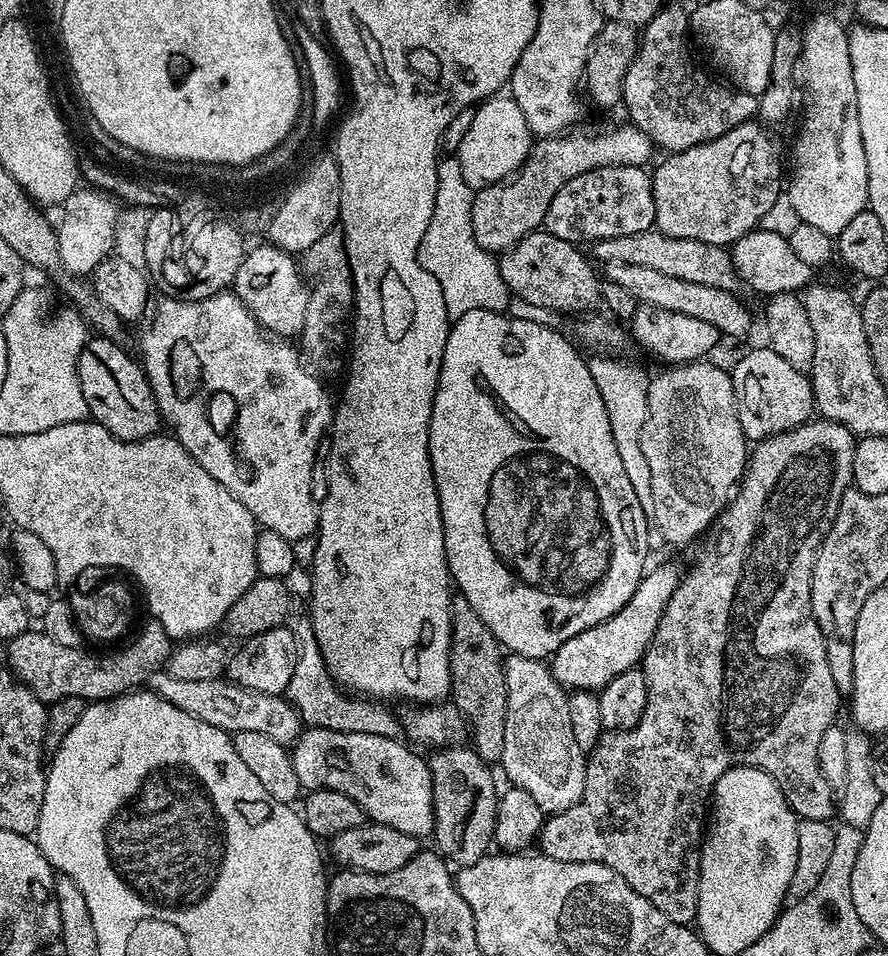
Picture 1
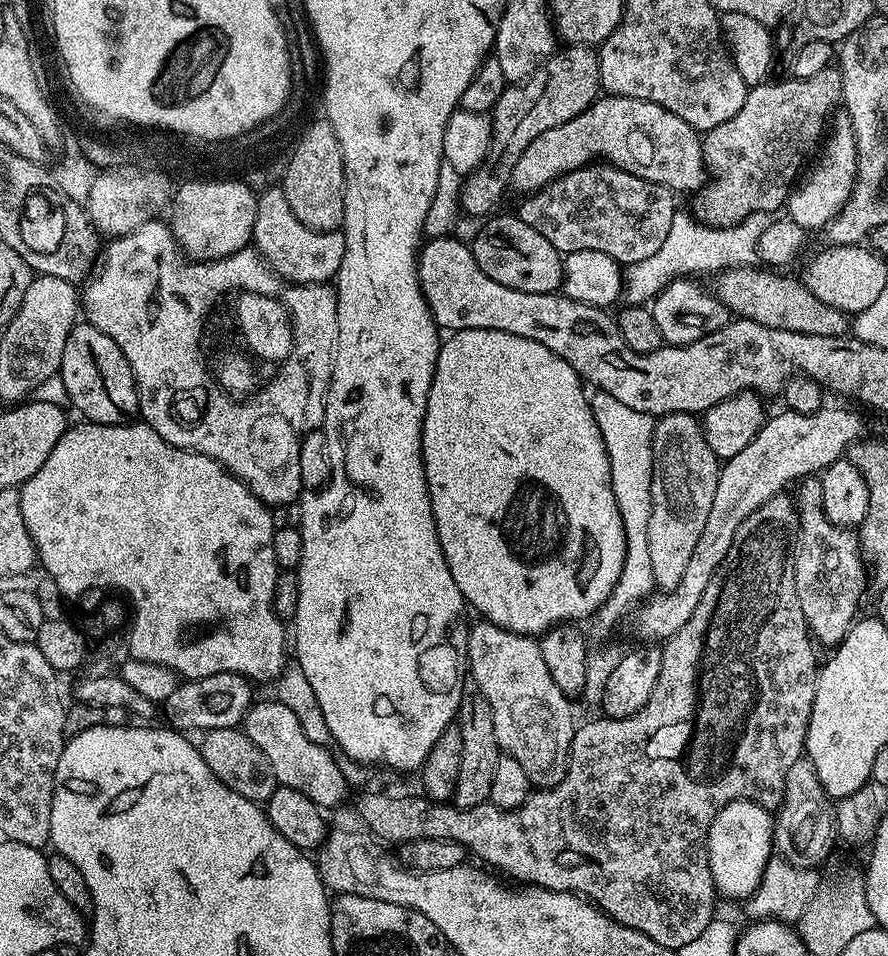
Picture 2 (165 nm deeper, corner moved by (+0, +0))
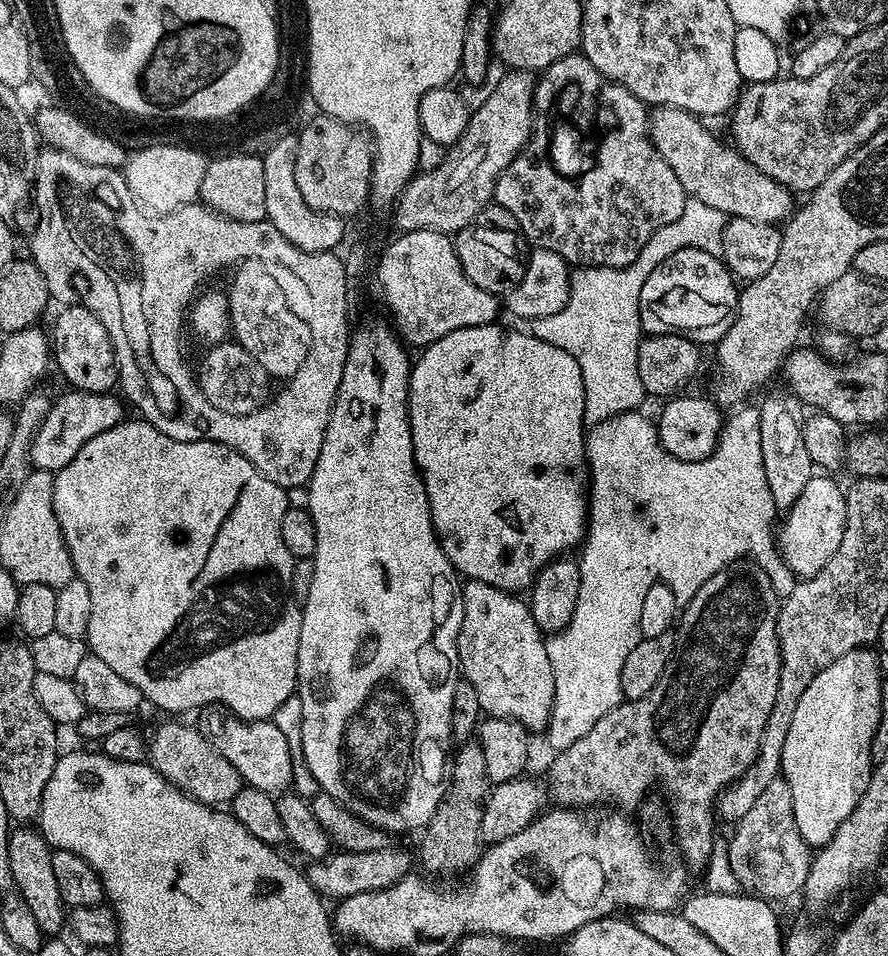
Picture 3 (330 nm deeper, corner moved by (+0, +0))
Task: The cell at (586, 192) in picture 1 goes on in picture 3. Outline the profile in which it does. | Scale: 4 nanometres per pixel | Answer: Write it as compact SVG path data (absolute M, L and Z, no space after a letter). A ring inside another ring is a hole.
M573 54L556 60L549 68L543 69L539 73L538 79L534 84L532 94L532 103L534 105L534 123L532 125L532 137L526 142L526 146L502 170L502 174L496 183L495 203L501 204L510 214L514 214L516 226L520 230L520 235L524 237L529 245L546 250L554 250L570 266L579 266L582 268L626 268L650 242L654 230L662 230L662 226L670 226L674 218L682 214L686 202L690 198L685 192L682 182L678 182L678 174L666 166L666 158L658 154L658 150L652 144L652 138L648 135L648 122L650 119L649 109L626 86L606 78L598 70L594 70L592 63L585 58L583 54Z

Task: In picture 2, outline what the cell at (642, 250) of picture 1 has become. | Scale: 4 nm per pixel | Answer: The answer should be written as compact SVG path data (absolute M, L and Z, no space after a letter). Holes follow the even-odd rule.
M764 266L726 268L715 277L714 295L728 307L729 313L774 330L815 336L843 336L849 331L850 320L845 312L828 306L822 298L810 294L803 279L780 275L784 274Z

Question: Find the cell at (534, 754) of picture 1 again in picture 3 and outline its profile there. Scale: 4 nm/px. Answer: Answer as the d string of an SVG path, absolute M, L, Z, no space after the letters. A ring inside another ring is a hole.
M468 580L462 588L462 626L456 639L463 679L474 686L481 713L516 720L529 730L547 729L554 706L554 674L550 670L550 654L546 654L546 636L534 622L532 611L519 595L503 592L492 584Z

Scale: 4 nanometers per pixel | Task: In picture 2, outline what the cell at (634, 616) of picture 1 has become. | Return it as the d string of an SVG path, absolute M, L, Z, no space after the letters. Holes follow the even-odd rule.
M825 406L814 414L799 414L798 411L788 409L780 410L780 413L772 415L765 421L758 434L745 446L739 454L734 454L734 458L723 461L720 477L718 478L718 490L714 490L714 502L710 506L710 518L706 518L706 530L702 530L702 538L698 538L698 546L694 546L694 554L690 557L689 564L686 565L686 574L682 582L672 592L657 591L649 595L641 603L634 613L636 620L636 632L644 642L663 642L672 636L686 622L690 622L690 614L694 614L698 602L702 602L702 594L706 594L706 586L710 578L718 570L718 566L726 558L730 546L734 542L734 534L738 534L738 526L758 510L770 498L785 491L788 483L799 482L808 476L816 476L823 473L825 468L830 467L833 462L841 459L845 455L847 448L857 443L864 435L864 422L854 412L844 408L831 408Z

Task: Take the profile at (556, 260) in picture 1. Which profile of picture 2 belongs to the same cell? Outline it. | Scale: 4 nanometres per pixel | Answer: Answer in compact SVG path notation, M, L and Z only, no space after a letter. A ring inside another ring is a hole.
M493 215L485 219L484 224L470 240L474 254L474 262L486 278L494 278L502 286L510 286L510 290L526 290L526 294L546 294L556 292L564 282L564 256L557 248L550 246L534 226L526 226L519 215Z

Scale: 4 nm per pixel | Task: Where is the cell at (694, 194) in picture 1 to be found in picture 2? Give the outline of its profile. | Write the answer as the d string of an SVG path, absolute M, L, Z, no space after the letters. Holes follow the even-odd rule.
M836 66L814 74L814 78L787 79L780 80L777 84L765 82L751 85L746 94L746 102L742 102L742 110L738 110L738 114L734 114L730 122L722 122L722 126L714 126L709 132L703 133L704 166L710 179L695 193L693 200L696 201L692 204L693 209L691 208L696 219L703 224L708 224L711 228L729 228L755 212L775 213L776 208L785 207L788 193L792 191L805 167L804 159L812 151L817 151L837 111L836 104L838 108L844 95L840 70Z

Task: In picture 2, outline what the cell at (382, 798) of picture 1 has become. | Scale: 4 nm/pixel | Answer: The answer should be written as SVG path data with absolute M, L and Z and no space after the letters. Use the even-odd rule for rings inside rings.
M277 698L257 699L244 715L242 731L248 735L250 742L254 742L254 746L258 746L258 750L262 750L262 754L266 754L266 762L270 762L270 770L274 770L277 785L306 794L306 798L310 798L321 810L329 810L328 808L334 807L343 798L344 776L340 773L335 758L328 753L327 747L315 744L303 733L297 715Z

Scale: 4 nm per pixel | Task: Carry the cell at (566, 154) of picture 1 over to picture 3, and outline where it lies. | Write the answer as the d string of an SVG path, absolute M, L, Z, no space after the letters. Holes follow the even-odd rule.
M656 106L650 112L648 135L652 144L658 154L666 158L666 166L678 174L678 182L682 182L689 197L706 202L706 206L714 206L714 210L722 210L725 218L737 216L750 218L750 222L775 225L787 221L794 211L793 193L774 182L774 178L766 178L766 174L731 143L716 140L715 134L704 124L707 123L701 117L674 106Z

